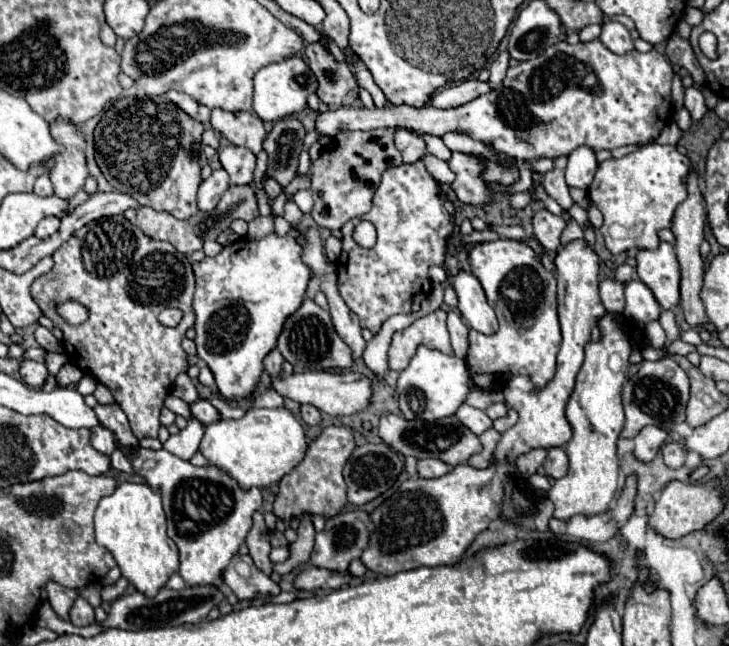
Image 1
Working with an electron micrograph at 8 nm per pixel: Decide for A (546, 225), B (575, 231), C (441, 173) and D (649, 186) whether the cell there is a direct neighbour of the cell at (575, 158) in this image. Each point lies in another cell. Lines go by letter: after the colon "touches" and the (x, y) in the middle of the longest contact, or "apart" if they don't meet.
A: apart
B: apart
C: apart
D: touches (593, 177)

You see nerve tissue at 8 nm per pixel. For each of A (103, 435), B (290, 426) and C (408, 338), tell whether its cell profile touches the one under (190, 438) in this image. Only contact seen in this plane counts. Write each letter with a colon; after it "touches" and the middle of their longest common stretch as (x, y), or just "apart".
A: apart
B: touches (202, 437)
C: apart

